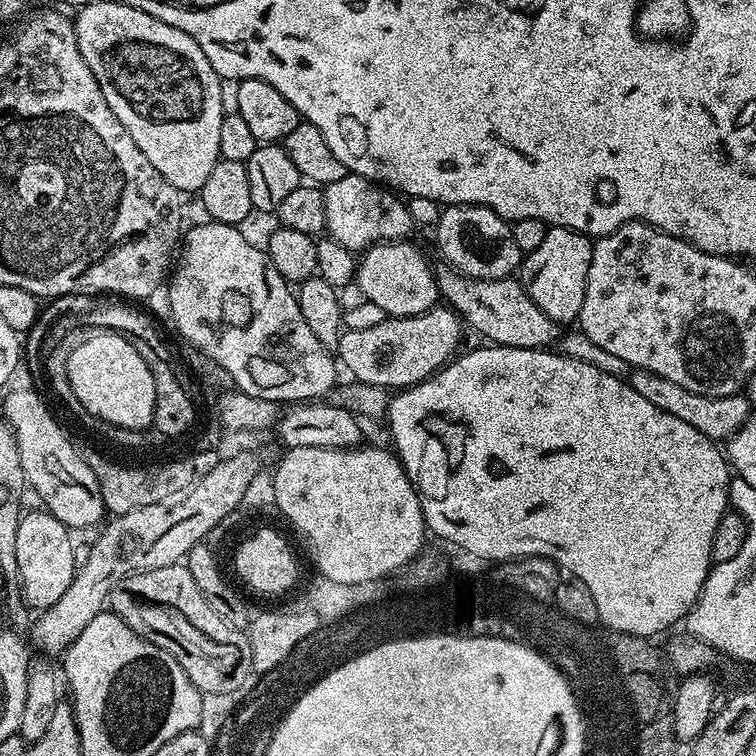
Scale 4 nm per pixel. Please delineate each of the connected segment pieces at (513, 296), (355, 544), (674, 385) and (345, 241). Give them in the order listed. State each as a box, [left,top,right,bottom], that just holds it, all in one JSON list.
[[434,262,562,349],[271,446,426,582],[626,368,750,442],[323,176,414,254]]

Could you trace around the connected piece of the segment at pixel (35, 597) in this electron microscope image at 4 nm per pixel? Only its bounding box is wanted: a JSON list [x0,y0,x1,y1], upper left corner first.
[17,510,76,609]

